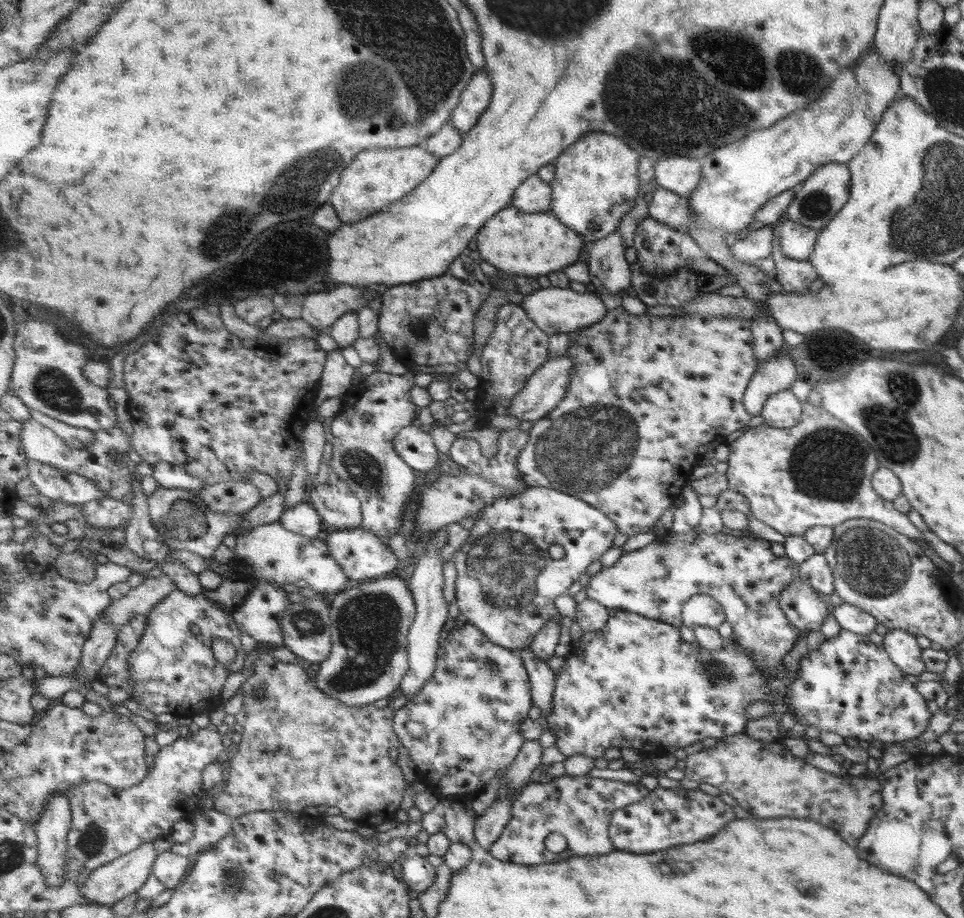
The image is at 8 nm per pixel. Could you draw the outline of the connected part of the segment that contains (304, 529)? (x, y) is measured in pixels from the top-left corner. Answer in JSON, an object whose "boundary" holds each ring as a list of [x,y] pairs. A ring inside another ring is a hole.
{"boundary":[[[310,502],[299,503],[291,508],[286,508],[278,523],[297,534],[308,538],[316,538],[324,530],[321,525],[322,516]]]}

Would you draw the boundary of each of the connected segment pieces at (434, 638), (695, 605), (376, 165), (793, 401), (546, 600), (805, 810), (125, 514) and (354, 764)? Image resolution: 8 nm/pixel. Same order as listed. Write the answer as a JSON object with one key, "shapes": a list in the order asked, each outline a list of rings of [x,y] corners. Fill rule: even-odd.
{"shapes":[[[[445,529],[436,532],[436,536],[431,539],[427,545],[427,552],[415,562],[415,568],[410,583],[408,584],[411,593],[415,598],[415,606],[417,606],[417,614],[415,622],[411,625],[408,636],[408,644],[410,655],[410,670],[400,685],[399,693],[405,694],[410,699],[415,698],[423,686],[433,679],[435,669],[438,665],[438,656],[441,654],[441,639],[439,634],[445,626],[445,622],[449,620],[449,603],[443,597],[444,590],[444,573],[439,553],[445,543],[447,543],[447,532]]],[[[695,594],[683,607],[682,619],[684,625],[691,629],[695,626],[703,626],[714,632],[719,624],[726,620],[726,614],[714,598],[703,594]]],[[[421,146],[407,148],[375,148],[363,150],[342,173],[340,183],[331,195],[331,204],[343,222],[359,222],[401,200],[427,180],[438,166],[439,159]]],[[[790,389],[773,393],[765,399],[760,415],[767,426],[787,428],[799,423],[802,407]]],[[[549,487],[527,488],[523,494],[516,497],[497,497],[493,503],[485,505],[475,518],[476,521],[473,522],[472,529],[468,529],[470,532],[469,538],[461,545],[460,550],[453,555],[458,575],[456,581],[456,604],[460,612],[466,617],[466,620],[471,622],[473,626],[477,626],[477,628],[493,642],[493,645],[507,648],[515,654],[519,654],[518,651],[520,649],[529,648],[529,644],[519,644],[519,634],[521,634],[521,632],[517,632],[517,630],[527,630],[527,632],[531,634],[531,638],[533,638],[535,634],[538,634],[545,628],[545,624],[547,624],[549,620],[555,620],[559,626],[563,624],[563,622],[561,622],[561,620],[563,620],[563,614],[557,609],[556,599],[567,594],[569,588],[573,586],[572,583],[578,582],[579,578],[587,572],[587,568],[589,568],[591,564],[595,564],[595,562],[603,558],[603,553],[613,547],[613,540],[615,540],[615,536],[619,533],[615,522],[612,522],[611,518],[608,518],[601,510],[598,510],[598,507],[591,506],[591,503],[585,502],[582,498],[577,498],[575,495]],[[553,544],[558,544],[565,552],[560,560],[553,560],[551,554],[549,554],[549,548],[551,548]]],[[[743,732],[716,740],[715,745],[686,757],[685,777],[727,793],[755,818],[799,818],[834,830],[843,842],[857,846],[870,818],[882,806],[876,778],[831,774],[795,758],[779,740],[757,742]]],[[[111,497],[91,500],[81,506],[84,520],[91,527],[103,531],[117,529],[125,521],[129,523],[134,510],[127,502]]],[[[260,652],[258,658],[252,664],[253,674],[241,685],[243,694],[243,705],[241,710],[234,715],[236,723],[243,728],[242,737],[238,744],[238,750],[235,754],[230,755],[229,761],[229,777],[227,785],[219,792],[215,792],[211,795],[208,805],[211,808],[215,808],[223,814],[228,814],[233,818],[247,814],[253,811],[293,811],[303,813],[303,810],[307,806],[335,806],[340,810],[340,814],[344,818],[350,818],[352,821],[356,821],[360,826],[376,827],[383,822],[394,822],[399,808],[401,808],[401,802],[404,800],[405,788],[409,785],[409,782],[405,780],[401,768],[397,765],[397,762],[393,762],[389,758],[389,750],[391,748],[399,748],[402,746],[401,740],[399,740],[398,734],[395,734],[395,713],[393,708],[386,706],[385,708],[378,708],[373,704],[367,704],[367,706],[361,706],[361,708],[355,708],[355,706],[345,706],[343,702],[339,702],[337,698],[331,698],[327,696],[325,692],[319,690],[313,682],[313,678],[309,678],[309,674],[305,673],[305,669],[297,663],[287,663],[277,660],[271,652]],[[257,690],[265,691],[265,698],[259,700],[255,693]]]]}

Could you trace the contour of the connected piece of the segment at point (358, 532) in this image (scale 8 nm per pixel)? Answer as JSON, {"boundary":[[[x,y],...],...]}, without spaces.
{"boundary":[[[364,528],[328,532],[325,542],[329,548],[330,556],[339,563],[339,566],[342,566],[343,573],[352,584],[394,575],[397,567],[399,568],[399,562],[393,550],[376,538],[375,534]]]}

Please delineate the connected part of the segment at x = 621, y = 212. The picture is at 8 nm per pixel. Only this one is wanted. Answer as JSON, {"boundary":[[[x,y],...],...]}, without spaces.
{"boundary":[[[601,131],[582,135],[553,164],[556,175],[551,182],[553,202],[550,212],[567,228],[575,230],[587,247],[607,238],[637,204],[640,157],[634,147],[617,135]]]}

